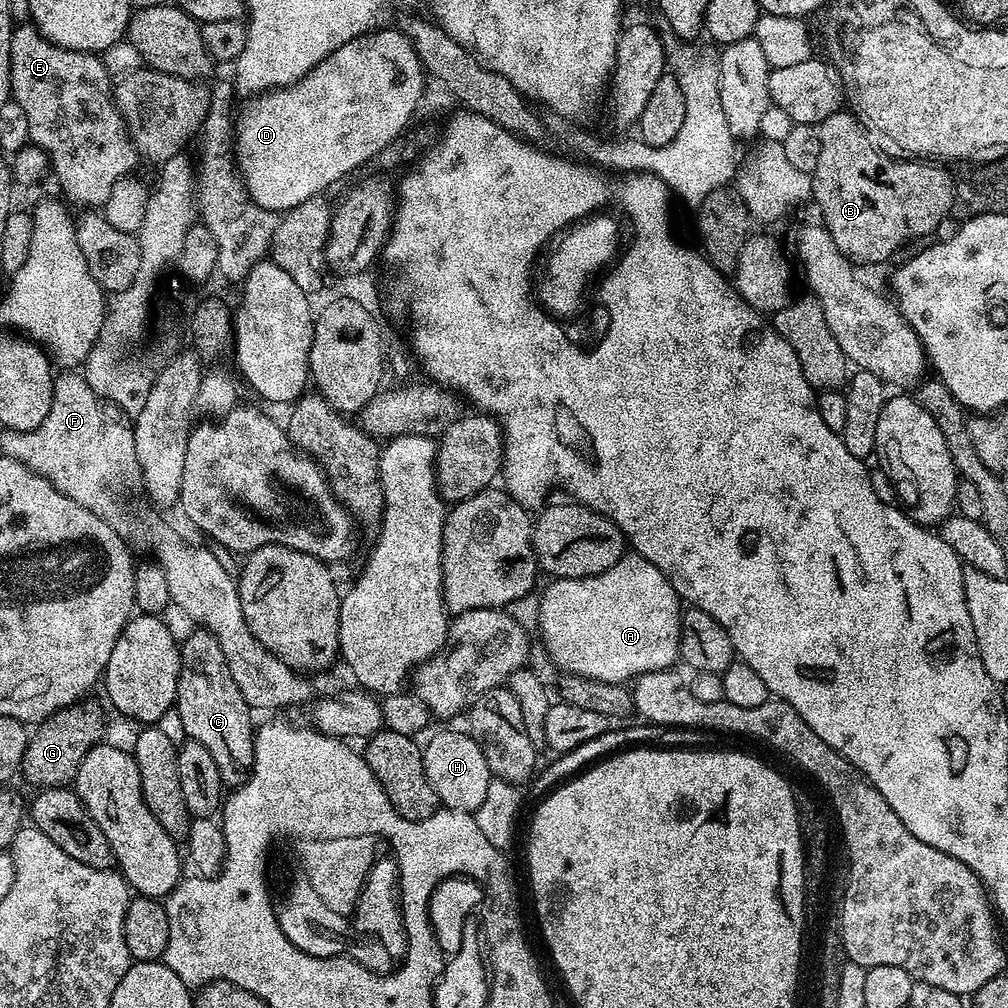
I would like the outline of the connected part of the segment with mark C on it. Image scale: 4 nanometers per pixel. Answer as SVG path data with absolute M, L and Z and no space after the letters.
M196 630L180 644L180 677L176 691L174 711L182 718L182 726L187 739L198 742L210 750L214 758L214 766L218 766L218 774L229 789L239 788L252 773L254 762L254 723L253 709L248 707L246 698L242 698L242 690L238 690L238 682L234 682L230 674L230 666L226 662L226 654L222 654L222 646L218 646L218 638L212 632Z

